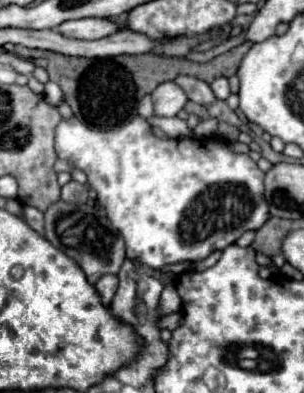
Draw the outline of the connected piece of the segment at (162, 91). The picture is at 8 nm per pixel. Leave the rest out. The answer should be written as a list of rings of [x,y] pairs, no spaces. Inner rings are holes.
[[[163,82],[151,92],[155,114],[157,116],[177,116],[177,112],[185,106],[187,94],[175,82]]]

